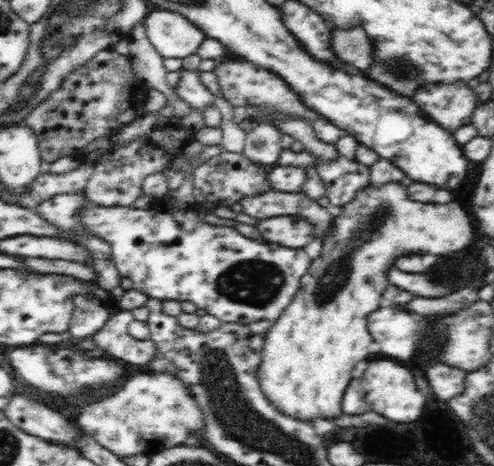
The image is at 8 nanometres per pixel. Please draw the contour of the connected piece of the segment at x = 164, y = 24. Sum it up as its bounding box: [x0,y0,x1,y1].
[144,9,206,59]

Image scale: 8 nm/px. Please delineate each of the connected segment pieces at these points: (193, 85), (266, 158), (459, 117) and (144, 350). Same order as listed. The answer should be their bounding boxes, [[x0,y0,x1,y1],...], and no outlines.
[[174,70,215,114],[242,121,282,169],[412,79,478,132],[93,310,158,366]]

